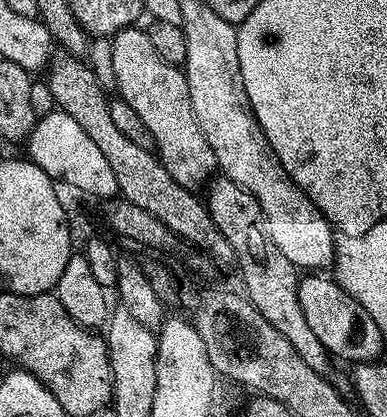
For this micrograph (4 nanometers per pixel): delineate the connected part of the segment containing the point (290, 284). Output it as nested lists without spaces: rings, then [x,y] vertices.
[[[223,176],[213,177],[207,183],[207,190],[206,205],[210,216],[218,232],[222,232],[222,236],[230,240],[230,248],[234,248],[236,253],[240,278],[244,281],[243,293],[252,301],[254,308],[258,308],[258,312],[266,316],[266,320],[270,320],[270,324],[274,324],[274,328],[278,328],[278,332],[282,332],[282,336],[286,336],[290,344],[294,344],[294,352],[298,352],[298,356],[302,356],[302,360],[306,360],[306,364],[310,364],[314,372],[331,375],[334,359],[322,344],[322,340],[314,336],[310,324],[306,324],[306,316],[302,316],[302,304],[298,304],[296,266],[290,264],[290,260],[286,260],[282,252],[278,252],[274,240],[270,240],[264,230],[264,217],[262,208],[258,208],[258,200],[254,200],[250,192],[238,188],[234,180]]]

